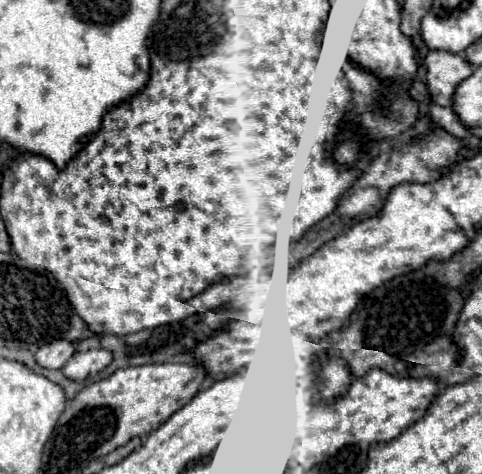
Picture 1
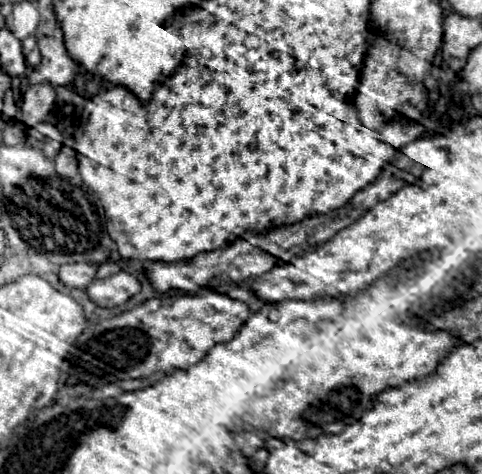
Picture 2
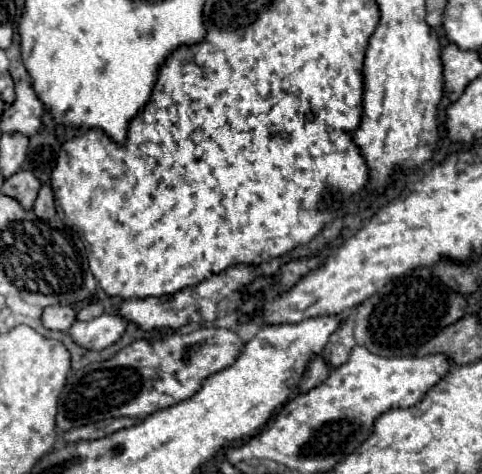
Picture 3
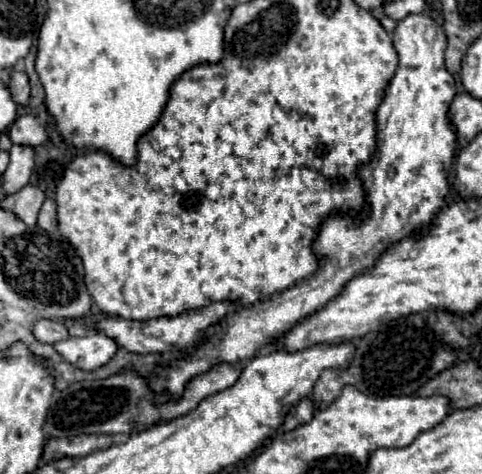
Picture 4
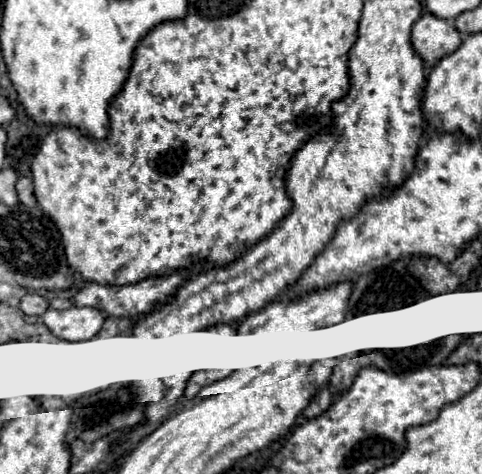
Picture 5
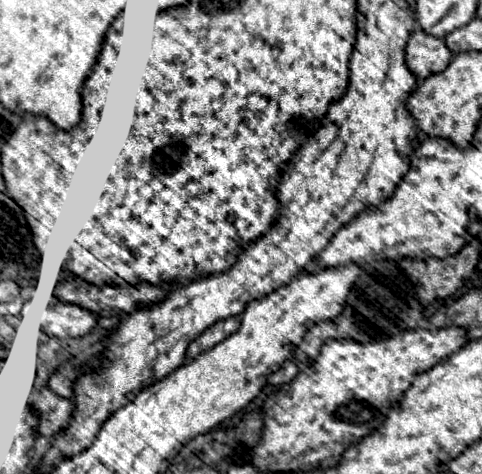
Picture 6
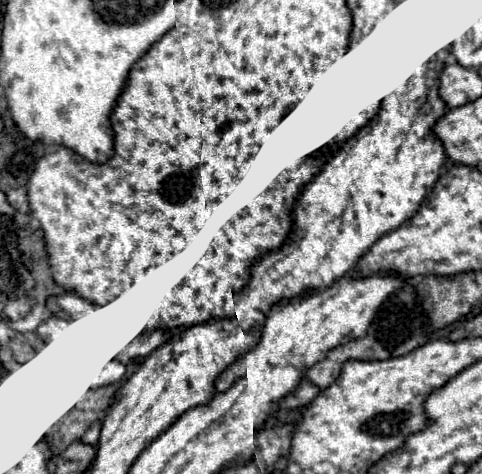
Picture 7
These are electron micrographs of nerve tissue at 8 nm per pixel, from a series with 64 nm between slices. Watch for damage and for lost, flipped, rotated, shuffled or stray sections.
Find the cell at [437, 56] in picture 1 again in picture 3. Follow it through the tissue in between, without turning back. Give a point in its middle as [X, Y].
[461, 68]

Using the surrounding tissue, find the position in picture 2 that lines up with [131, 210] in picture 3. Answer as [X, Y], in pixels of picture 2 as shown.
[149, 174]

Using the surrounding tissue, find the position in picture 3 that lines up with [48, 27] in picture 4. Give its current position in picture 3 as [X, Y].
[26, 17]

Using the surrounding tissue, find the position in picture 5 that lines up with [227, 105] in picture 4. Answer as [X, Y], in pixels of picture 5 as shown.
[197, 65]

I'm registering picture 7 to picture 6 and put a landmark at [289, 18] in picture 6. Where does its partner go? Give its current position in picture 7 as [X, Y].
[283, 7]

